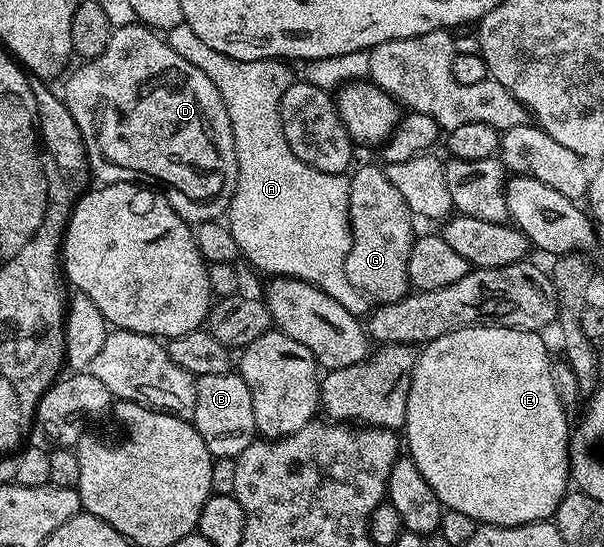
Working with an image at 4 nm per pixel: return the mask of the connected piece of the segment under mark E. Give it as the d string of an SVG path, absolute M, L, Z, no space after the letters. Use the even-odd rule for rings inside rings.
M477 325L467 326L452 333L441 335L435 341L424 344L415 358L415 369L411 372L411 386L407 400L407 424L405 449L417 463L417 471L425 475L425 483L433 487L437 499L444 510L461 511L461 515L469 515L479 525L528 525L534 521L545 521L554 518L561 499L569 492L569 474L571 472L571 456L567 454L567 446L571 444L572 426L567 425L568 410L557 395L557 387L553 387L551 366L553 357L547 354L547 345L538 332L523 329L510 329L505 326Z

